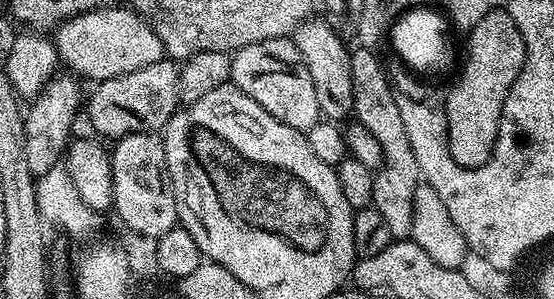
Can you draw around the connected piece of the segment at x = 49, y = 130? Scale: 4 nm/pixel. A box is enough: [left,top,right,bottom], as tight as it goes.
[24,73,84,178]

